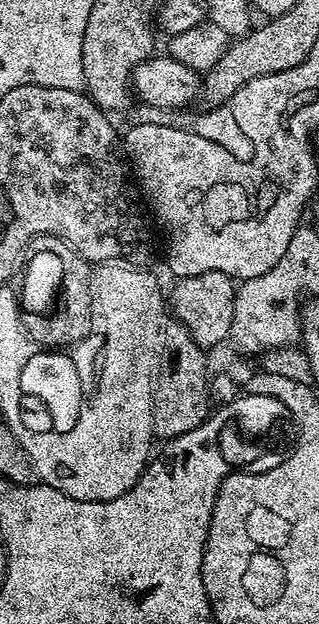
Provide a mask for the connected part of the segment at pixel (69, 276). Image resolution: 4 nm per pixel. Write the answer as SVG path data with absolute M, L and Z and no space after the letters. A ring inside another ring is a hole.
M41 234L25 245L26 256L36 252L44 255L50 262L59 261L63 266L61 288L57 296L55 308L47 313L33 313L24 310L20 317L25 336L32 344L45 349L65 349L87 338L95 321L95 302L92 292L92 268L90 262L82 259L69 244L55 236ZM41 245L41 254L37 250ZM51 315L51 317L49 317Z

